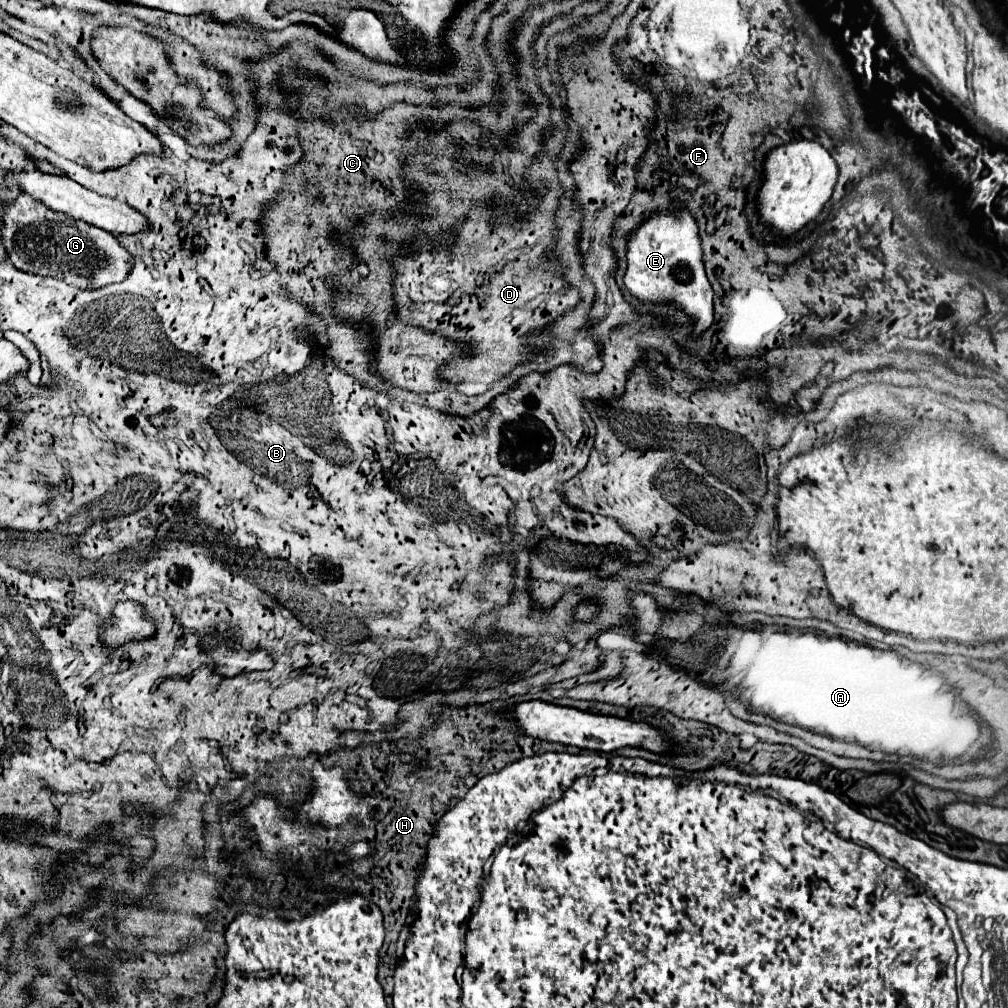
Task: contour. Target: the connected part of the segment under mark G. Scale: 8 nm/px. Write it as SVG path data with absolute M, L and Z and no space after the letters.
M25 192L3 204L1 240L15 268L27 274L63 280L79 290L123 282L135 264L133 256L119 244L115 234L55 212Z

